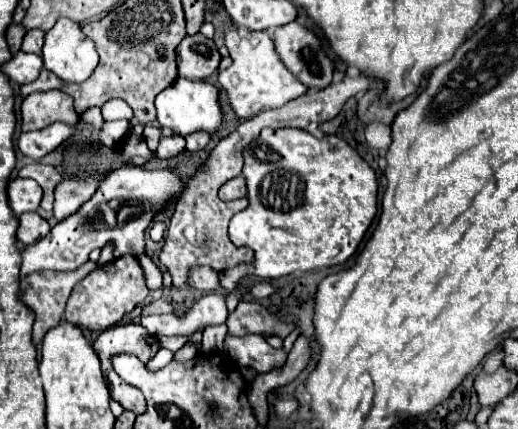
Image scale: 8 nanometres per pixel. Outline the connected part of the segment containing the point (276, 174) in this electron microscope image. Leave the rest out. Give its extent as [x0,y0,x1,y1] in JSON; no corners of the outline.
[142,129,376,339]

